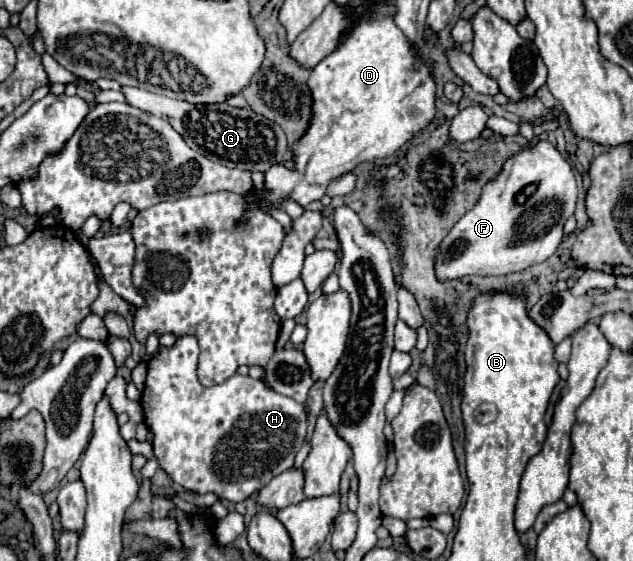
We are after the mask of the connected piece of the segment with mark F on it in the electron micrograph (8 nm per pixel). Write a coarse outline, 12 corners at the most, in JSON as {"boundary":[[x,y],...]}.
{"boundary":[[549,142],[509,156],[437,254],[439,280],[555,254],[577,180]]}

